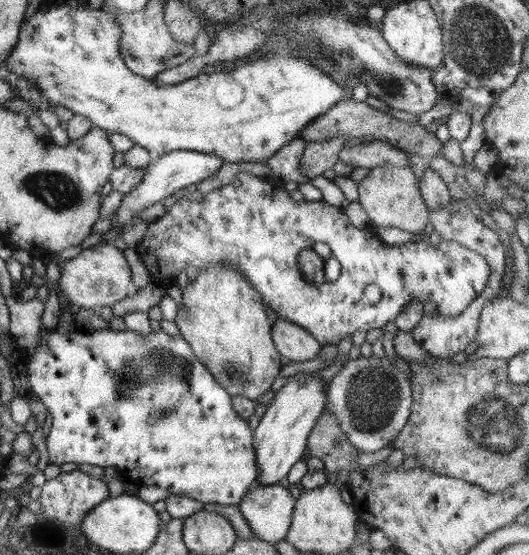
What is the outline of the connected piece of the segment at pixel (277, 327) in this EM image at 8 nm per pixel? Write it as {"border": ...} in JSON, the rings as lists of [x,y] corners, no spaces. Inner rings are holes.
{"border":[[[277,318],[272,325],[272,341],[282,357],[294,362],[312,360],[322,349],[309,332],[282,318]]]}

